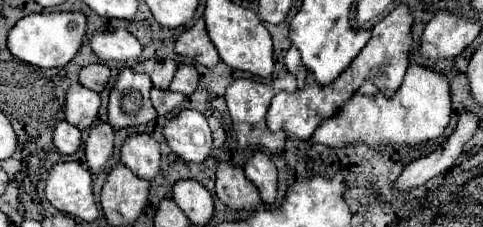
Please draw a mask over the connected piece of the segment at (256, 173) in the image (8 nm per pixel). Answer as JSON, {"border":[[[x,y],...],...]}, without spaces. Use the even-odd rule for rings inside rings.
{"border":[[[254,151],[250,159],[244,163],[244,173],[258,187],[262,201],[272,205],[276,199],[276,181],[278,181],[276,165],[272,163],[272,159],[262,151]]]}

